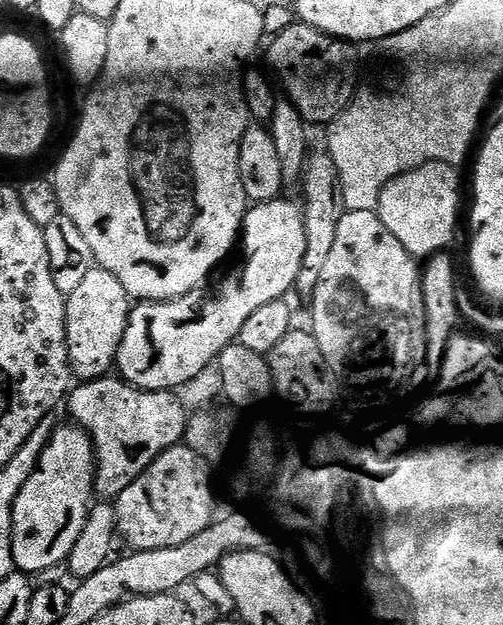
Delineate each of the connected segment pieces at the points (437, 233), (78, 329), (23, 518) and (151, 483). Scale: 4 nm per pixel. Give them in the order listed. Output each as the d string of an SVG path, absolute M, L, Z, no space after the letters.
M442 160L421 162L393 176L381 190L374 210L410 255L427 258L449 247L460 216L460 176L456 172L453 165Z
M99 266L89 267L82 282L67 293L64 301L68 363L73 377L80 376L76 378L81 381L99 380L113 371L116 350L128 324L129 311L130 299L117 278Z
M75 423L53 427L36 468L12 503L12 557L21 573L63 565L88 517L88 490L94 474L92 439Z
M177 442L151 458L148 469L137 480L129 479L114 499L119 539L124 539L133 552L178 546L206 530L214 519L212 492L204 481L202 460L195 450Z

